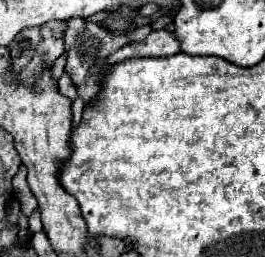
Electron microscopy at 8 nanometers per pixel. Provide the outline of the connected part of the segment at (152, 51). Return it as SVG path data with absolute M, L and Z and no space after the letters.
M152 31L144 41L138 43L128 43L116 53L108 55L103 61L108 65L113 65L126 61L126 59L136 59L136 57L168 57L180 53L180 43L172 31Z

